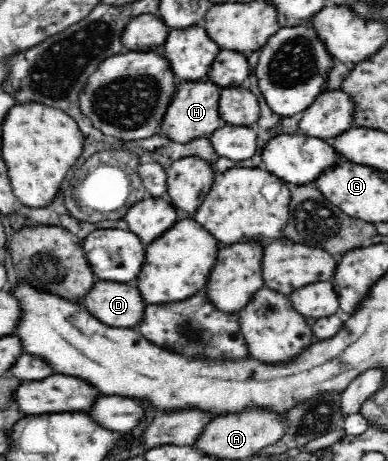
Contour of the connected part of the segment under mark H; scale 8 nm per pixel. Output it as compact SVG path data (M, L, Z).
M207 79L201 80L182 80L178 82L178 92L169 108L167 116L163 120L162 132L179 141L179 143L186 143L205 135L215 133L223 126L223 120L219 111L219 99L222 96L222 88L219 84Z

